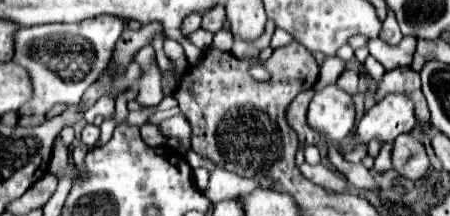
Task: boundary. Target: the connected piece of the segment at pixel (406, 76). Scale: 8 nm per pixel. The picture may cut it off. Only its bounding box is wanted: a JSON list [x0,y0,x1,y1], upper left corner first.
[373,66,429,124]

